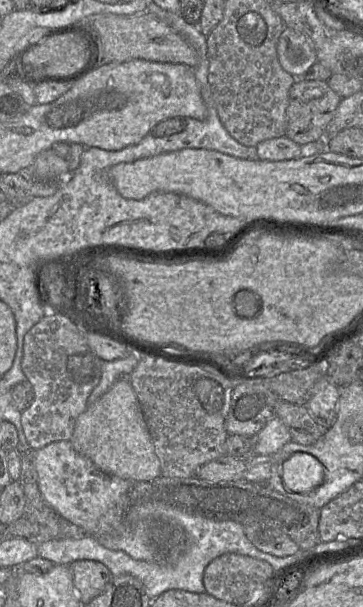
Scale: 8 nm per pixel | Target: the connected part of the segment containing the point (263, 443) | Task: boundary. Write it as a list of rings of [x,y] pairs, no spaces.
[[[276,416],[251,437],[252,455],[274,455],[290,441],[292,439],[289,430]]]

